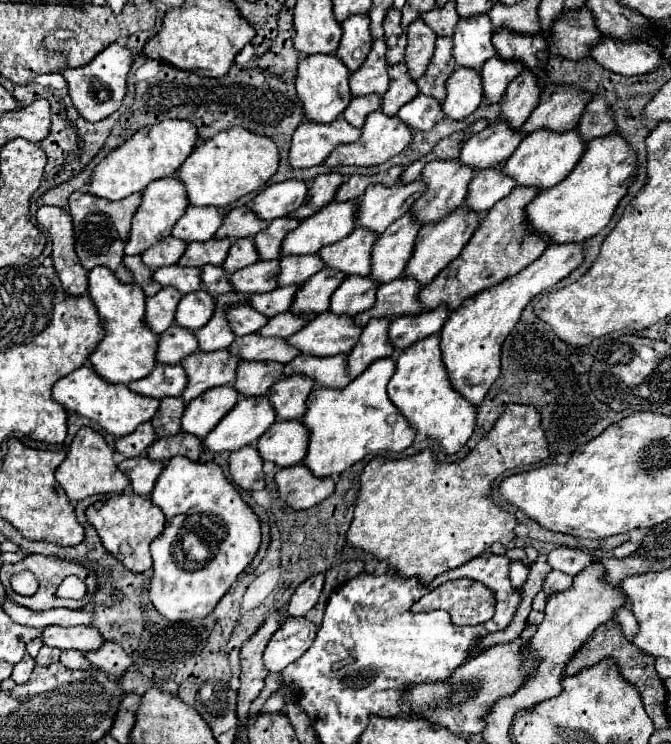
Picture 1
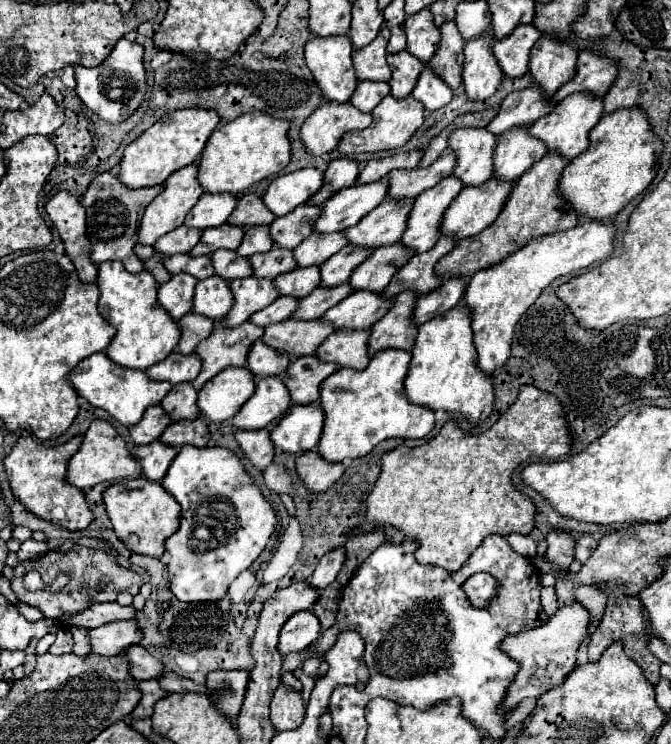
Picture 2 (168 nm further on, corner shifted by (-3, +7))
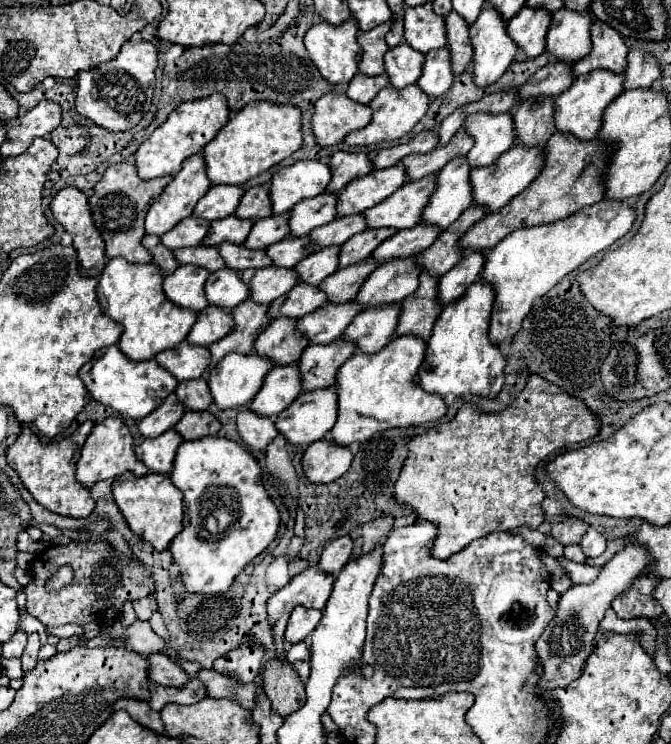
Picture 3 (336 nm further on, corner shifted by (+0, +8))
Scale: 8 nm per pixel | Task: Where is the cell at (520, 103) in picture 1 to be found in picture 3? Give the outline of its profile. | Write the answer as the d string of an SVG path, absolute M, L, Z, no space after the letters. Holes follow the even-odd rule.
M566 7L552 15L552 25L546 37L546 51L554 59L576 63L586 53L590 53L590 25L594 17L592 11L574 13Z

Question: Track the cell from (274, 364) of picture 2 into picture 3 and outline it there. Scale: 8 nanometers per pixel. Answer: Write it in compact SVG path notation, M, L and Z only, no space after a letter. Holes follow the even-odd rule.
M278 319L272 321L266 331L262 331L256 339L256 353L262 357L270 357L276 365L296 363L306 349L306 337L298 337L294 333L296 319Z

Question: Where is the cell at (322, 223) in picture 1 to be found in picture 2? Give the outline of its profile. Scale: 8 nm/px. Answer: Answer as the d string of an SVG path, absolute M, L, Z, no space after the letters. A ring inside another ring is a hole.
M381 180L373 184L353 184L339 190L321 206L321 214L313 222L313 230L319 234L331 234L357 224L383 202L385 190L387 184Z

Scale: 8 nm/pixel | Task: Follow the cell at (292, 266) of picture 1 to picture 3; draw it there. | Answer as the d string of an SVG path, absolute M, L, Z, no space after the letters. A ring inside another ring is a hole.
M350 215L350 217L340 217L334 219L322 227L316 227L310 237L320 245L320 247L328 247L328 245L342 245L346 243L352 235L366 231L366 221L362 221L362 215Z

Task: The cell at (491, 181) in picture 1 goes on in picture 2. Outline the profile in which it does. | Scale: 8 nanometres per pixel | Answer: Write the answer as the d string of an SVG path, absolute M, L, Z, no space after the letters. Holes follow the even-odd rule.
M509 130L497 142L493 156L493 178L515 182L545 154L547 150L541 140L531 138L527 130Z

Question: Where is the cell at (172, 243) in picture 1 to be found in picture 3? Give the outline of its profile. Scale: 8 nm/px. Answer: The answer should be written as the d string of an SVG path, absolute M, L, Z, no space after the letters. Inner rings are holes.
M190 215L190 217L182 219L174 229L164 233L162 243L172 251L180 249L180 247L196 247L202 243L208 229L210 229L210 221Z

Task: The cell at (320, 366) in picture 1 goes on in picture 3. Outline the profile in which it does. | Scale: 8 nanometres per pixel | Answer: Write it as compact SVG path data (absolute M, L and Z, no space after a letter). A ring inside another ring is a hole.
M390 303L384 307L364 309L354 317L342 337L356 341L362 353L378 353L394 339L394 325L398 325L398 305L400 303Z

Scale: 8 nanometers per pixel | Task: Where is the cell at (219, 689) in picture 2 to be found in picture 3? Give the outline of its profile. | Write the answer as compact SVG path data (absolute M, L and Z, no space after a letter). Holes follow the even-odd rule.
M250 641L250 643L242 643L240 647L216 659L214 669L218 673L238 677L238 681L252 683L260 675L262 661L264 661L264 647L260 643Z

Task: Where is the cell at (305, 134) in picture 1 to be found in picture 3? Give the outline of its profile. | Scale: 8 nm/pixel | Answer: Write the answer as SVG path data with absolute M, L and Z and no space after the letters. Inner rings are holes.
M326 93L316 101L312 117L312 131L320 147L340 143L350 131L362 129L370 123L372 109L368 105L348 99L344 93Z

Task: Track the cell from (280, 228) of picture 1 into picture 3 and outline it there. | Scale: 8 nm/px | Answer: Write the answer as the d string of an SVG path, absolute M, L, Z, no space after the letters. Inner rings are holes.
M320 193L318 197L310 197L296 203L290 211L292 237L308 235L312 229L334 221L338 217L336 203L338 203L336 193Z

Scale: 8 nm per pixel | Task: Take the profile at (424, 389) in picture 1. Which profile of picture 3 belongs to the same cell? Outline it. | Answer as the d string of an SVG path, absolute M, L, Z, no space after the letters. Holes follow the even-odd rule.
M474 281L466 293L462 297L458 297L456 301L448 303L442 311L442 315L438 317L436 325L434 325L434 333L428 339L428 353L426 353L426 361L420 367L420 385L424 391L430 393L440 393L440 395L464 395L464 393L476 393L482 397L488 395L498 395L502 385L504 385L504 367L506 367L506 359L500 353L498 345L490 345L490 337L488 337L488 327L490 327L490 309L494 303L494 289L490 289L490 285L486 285L486 281Z

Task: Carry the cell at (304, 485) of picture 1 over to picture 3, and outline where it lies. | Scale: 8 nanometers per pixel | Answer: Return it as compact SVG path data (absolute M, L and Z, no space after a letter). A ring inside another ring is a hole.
M330 439L314 441L302 459L306 477L312 483L330 483L350 469L352 451L344 445L334 445Z

